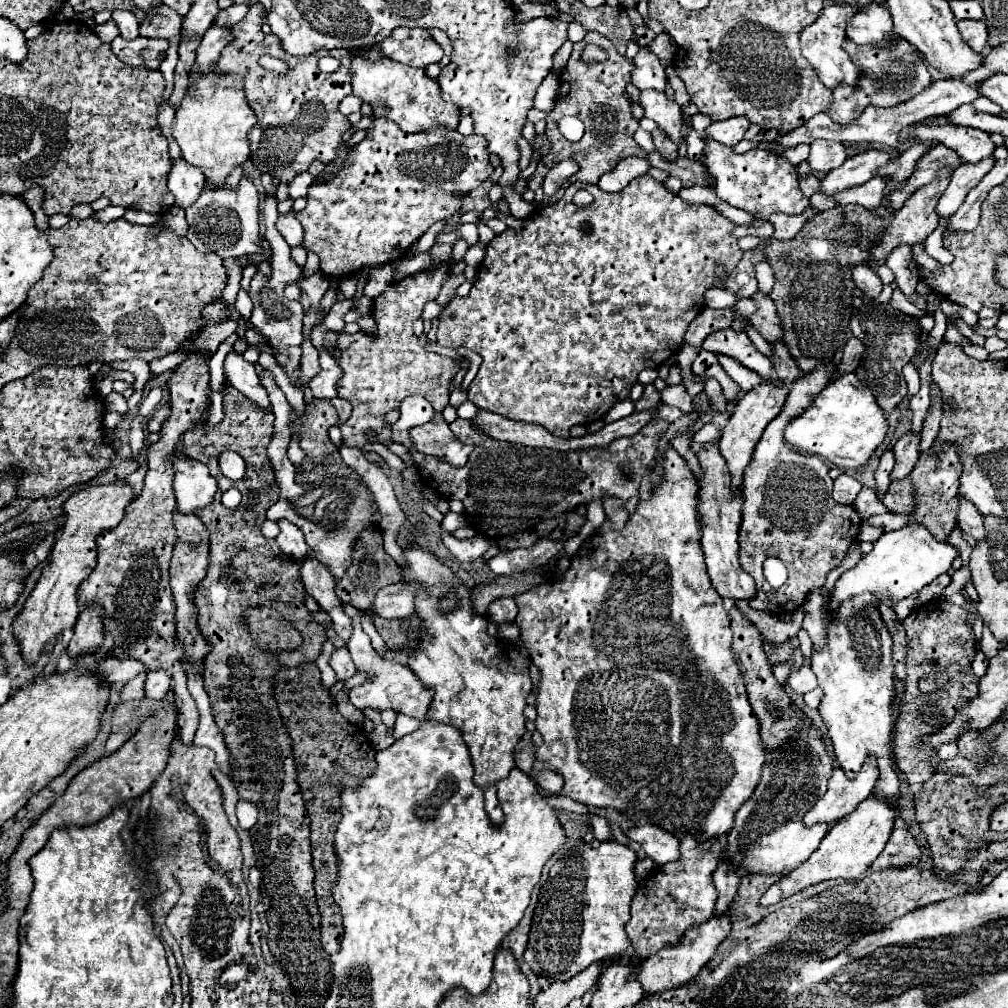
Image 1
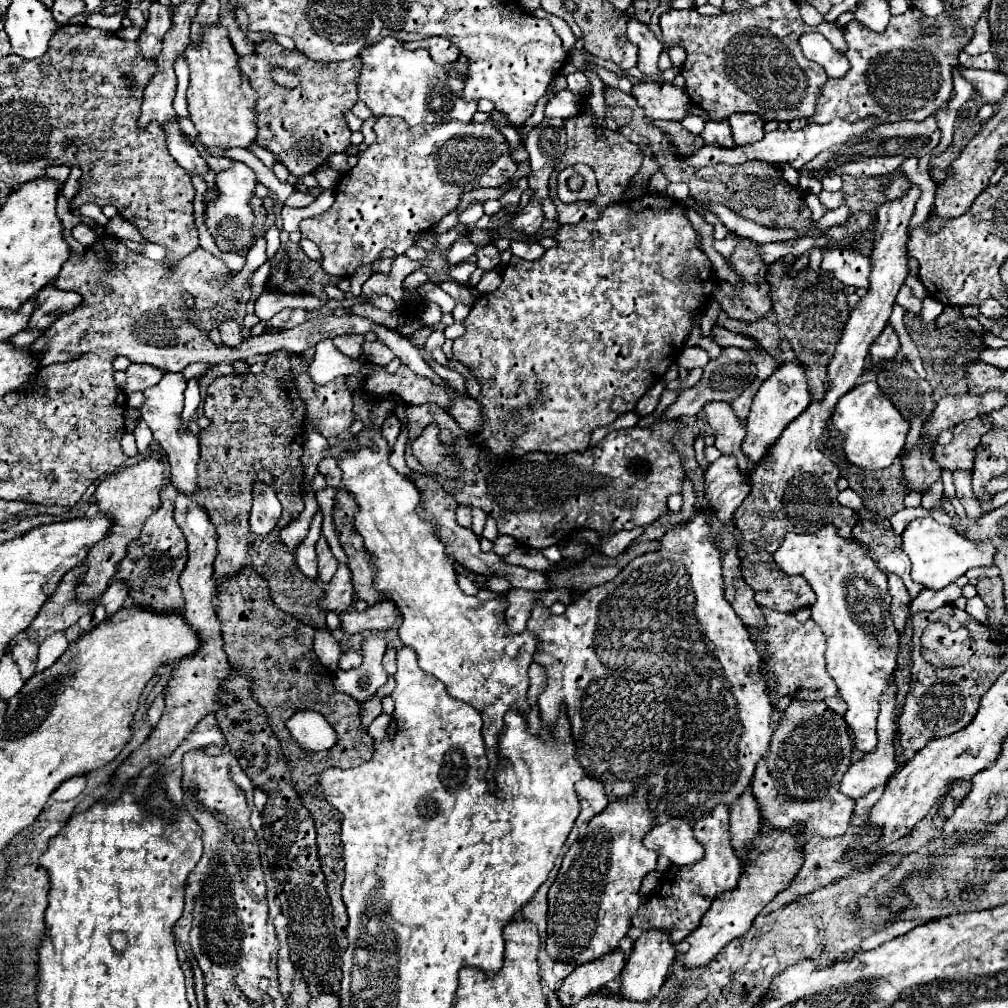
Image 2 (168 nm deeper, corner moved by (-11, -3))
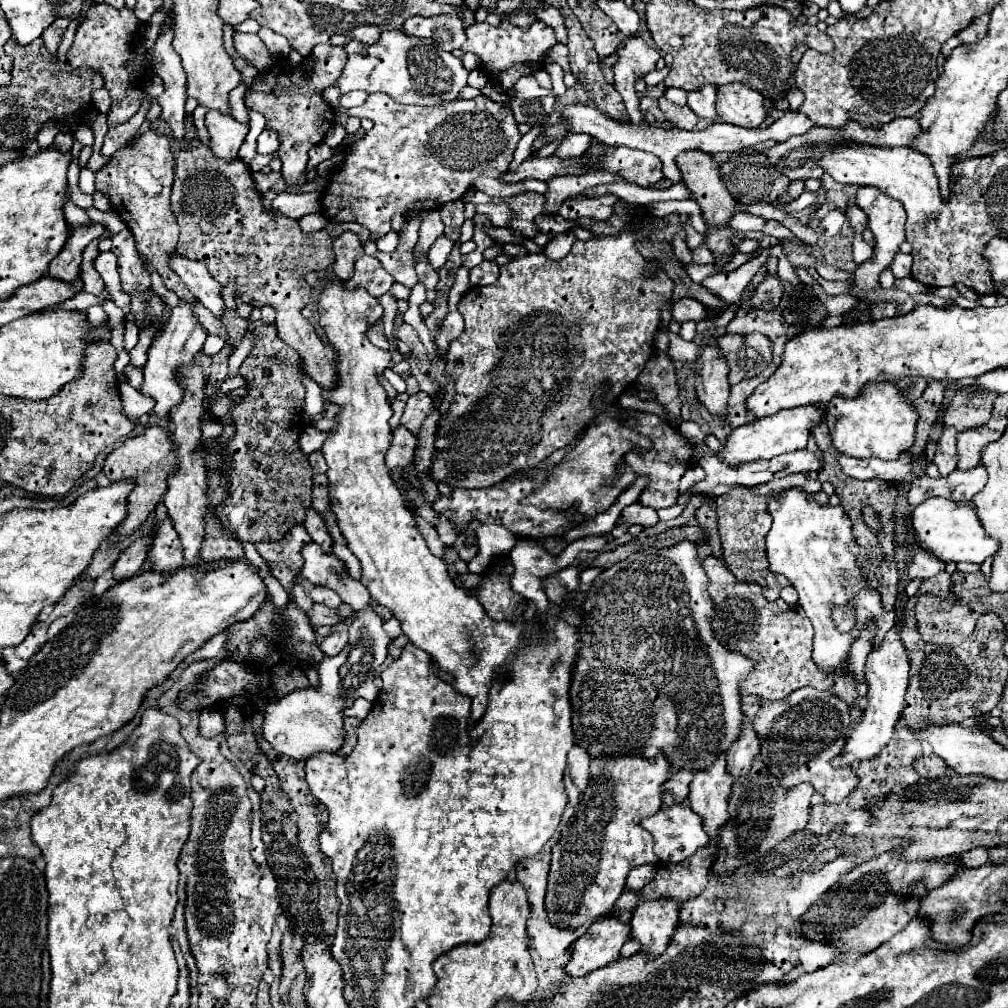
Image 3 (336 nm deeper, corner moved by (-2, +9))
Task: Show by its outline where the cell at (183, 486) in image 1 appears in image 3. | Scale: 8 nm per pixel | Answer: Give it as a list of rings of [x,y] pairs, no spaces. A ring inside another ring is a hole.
[[[179,299],[179,305],[171,309],[171,315],[165,321],[161,333],[153,339],[153,345],[149,349],[149,359],[147,359],[145,369],[143,369],[145,371],[145,381],[141,385],[141,393],[147,395],[147,397],[153,397],[157,401],[153,411],[159,417],[167,417],[169,411],[181,403],[183,389],[177,383],[177,369],[179,369],[179,365],[191,363],[191,359],[201,351],[205,339],[207,339],[207,331],[195,319],[195,315],[191,311],[191,305],[187,305]]]

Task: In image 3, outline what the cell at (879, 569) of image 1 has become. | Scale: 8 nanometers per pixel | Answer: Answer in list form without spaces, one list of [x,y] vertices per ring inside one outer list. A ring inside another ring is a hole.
[[[931,497],[925,503],[915,507],[913,529],[915,529],[915,539],[917,539],[915,549],[923,547],[927,553],[937,555],[945,563],[949,563],[949,561],[983,563],[987,557],[991,557],[999,551],[999,543],[995,543],[995,539],[991,539],[983,531],[983,525],[979,523],[979,517],[975,515],[971,501],[969,503],[955,503],[951,499]]]

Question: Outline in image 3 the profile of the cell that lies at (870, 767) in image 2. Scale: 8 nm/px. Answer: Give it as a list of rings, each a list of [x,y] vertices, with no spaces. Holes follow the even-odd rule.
[[[895,627],[883,637],[883,643],[869,653],[865,663],[865,683],[869,689],[869,703],[861,715],[861,723],[851,731],[843,753],[839,759],[833,759],[833,767],[855,767],[865,759],[873,759],[893,737],[893,727],[901,717],[909,685],[909,657]]]

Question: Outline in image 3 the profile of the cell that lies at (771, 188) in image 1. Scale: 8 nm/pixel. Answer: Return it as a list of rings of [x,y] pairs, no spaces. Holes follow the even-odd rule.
[[[699,87],[699,91],[687,93],[687,103],[689,107],[705,119],[717,119],[715,111],[715,87]]]

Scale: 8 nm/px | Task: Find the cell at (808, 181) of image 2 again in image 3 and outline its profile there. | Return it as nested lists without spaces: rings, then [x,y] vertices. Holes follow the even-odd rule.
[[[797,181],[797,183],[791,183],[785,196],[779,197],[776,202],[781,204],[789,203],[799,197],[803,193],[803,181]]]

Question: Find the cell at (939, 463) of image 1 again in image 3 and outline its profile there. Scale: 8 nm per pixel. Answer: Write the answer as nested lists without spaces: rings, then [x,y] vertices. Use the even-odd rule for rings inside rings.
[[[969,385],[953,395],[951,405],[945,411],[945,427],[955,427],[957,431],[981,427],[991,419],[995,391]]]

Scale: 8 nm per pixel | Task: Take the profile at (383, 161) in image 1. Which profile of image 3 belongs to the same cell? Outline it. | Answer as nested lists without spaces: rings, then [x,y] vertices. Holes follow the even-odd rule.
[[[373,93],[361,107],[346,109],[339,105],[335,112],[338,115],[349,114],[360,119],[371,119],[375,125],[345,153],[345,163],[333,175],[331,193],[323,197],[323,205],[327,209],[329,221],[357,221],[371,231],[373,241],[391,231],[389,221],[395,213],[407,215],[413,211],[437,209],[443,203],[461,199],[475,177],[499,177],[501,173],[505,173],[509,169],[509,163],[513,161],[513,151],[521,139],[513,111],[507,105],[495,103],[483,95],[471,101],[455,99],[455,103],[441,103],[439,107],[413,107],[399,105],[389,95]]]

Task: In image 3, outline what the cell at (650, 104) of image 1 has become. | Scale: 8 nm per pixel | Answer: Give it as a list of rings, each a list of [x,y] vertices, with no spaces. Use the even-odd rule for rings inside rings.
[[[627,37],[617,49],[617,57],[613,65],[615,89],[621,93],[631,121],[639,123],[639,93],[635,91],[635,81],[655,69],[661,53],[649,47],[641,37]]]

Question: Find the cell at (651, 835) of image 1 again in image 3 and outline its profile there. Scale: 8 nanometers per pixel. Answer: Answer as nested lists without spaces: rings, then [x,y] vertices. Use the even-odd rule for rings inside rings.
[[[687,803],[681,805],[671,805],[671,807],[663,807],[659,813],[655,813],[653,817],[643,819],[641,823],[643,829],[647,829],[653,835],[653,851],[655,855],[663,861],[663,863],[679,863],[683,859],[687,859],[689,855],[693,855],[699,847],[709,845],[709,835],[703,829],[703,821],[699,815],[695,815],[695,811],[691,811],[691,807]]]

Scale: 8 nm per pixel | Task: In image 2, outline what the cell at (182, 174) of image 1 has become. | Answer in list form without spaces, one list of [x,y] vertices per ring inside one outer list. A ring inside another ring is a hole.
[[[172,121],[172,123],[166,123],[162,125],[168,139],[166,139],[166,145],[168,145],[168,151],[170,155],[176,159],[176,163],[180,167],[184,167],[190,175],[198,175],[198,177],[204,177],[208,173],[208,163],[200,157],[198,149],[192,147],[190,143],[184,141],[184,133],[180,131],[178,127],[178,121]]]

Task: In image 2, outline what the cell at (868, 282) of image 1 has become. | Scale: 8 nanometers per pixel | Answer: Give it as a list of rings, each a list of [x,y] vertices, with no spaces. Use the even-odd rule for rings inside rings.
[[[832,249],[824,251],[822,269],[832,271],[844,285],[852,287],[870,287],[868,275],[870,275],[870,259],[862,253],[844,251],[844,249]]]

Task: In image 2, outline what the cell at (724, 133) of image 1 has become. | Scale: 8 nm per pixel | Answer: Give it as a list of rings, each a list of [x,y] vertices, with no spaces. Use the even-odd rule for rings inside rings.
[[[736,113],[730,119],[730,129],[732,129],[732,139],[736,145],[744,143],[754,143],[764,137],[764,119],[760,115],[752,113]]]

